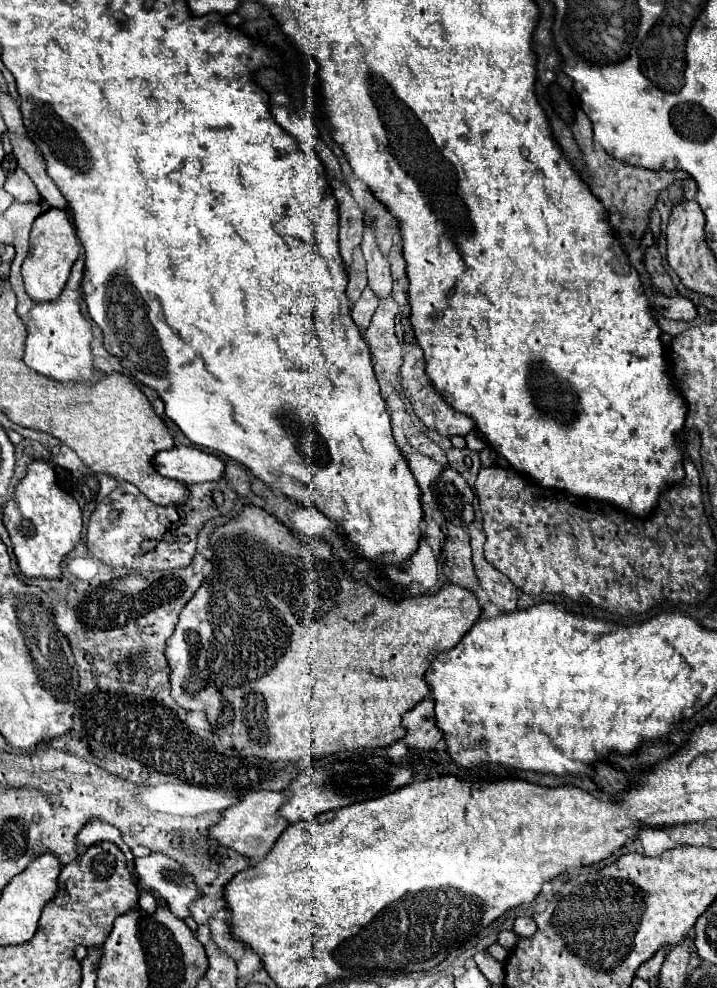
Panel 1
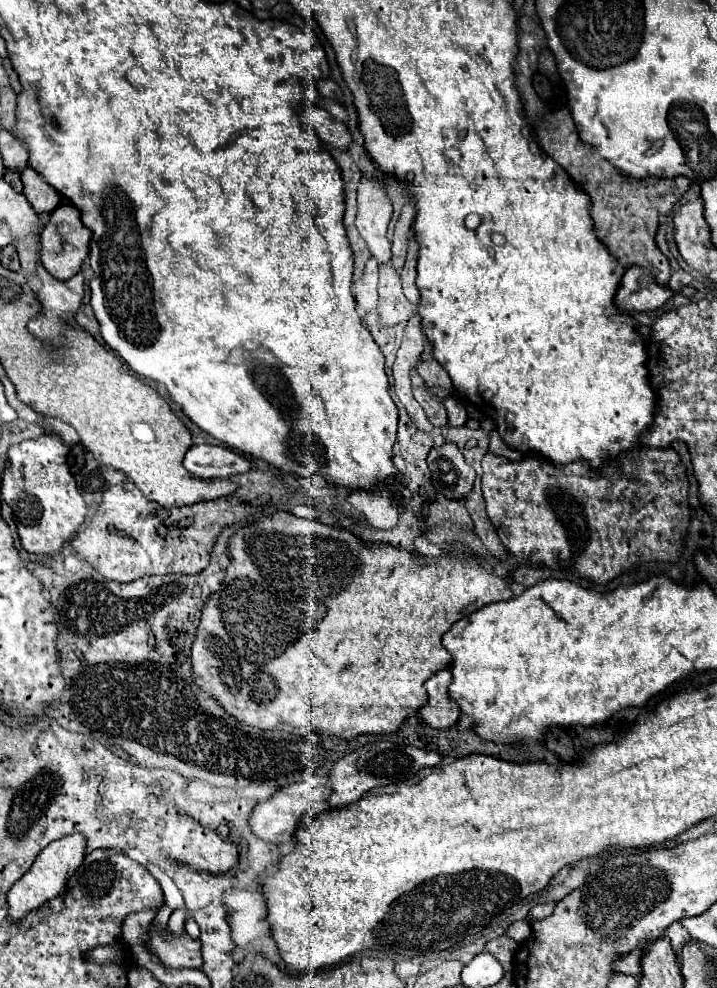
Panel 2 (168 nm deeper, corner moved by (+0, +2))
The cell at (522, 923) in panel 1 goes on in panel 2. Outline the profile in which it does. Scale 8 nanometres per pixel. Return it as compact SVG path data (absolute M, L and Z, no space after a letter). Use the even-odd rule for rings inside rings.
M554 902L534 906L534 908L530 910L530 914L528 914L528 916L530 916L530 922L536 922L536 920L542 920L542 918L550 916L550 914L552 914L552 910L554 910Z

